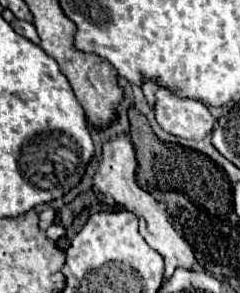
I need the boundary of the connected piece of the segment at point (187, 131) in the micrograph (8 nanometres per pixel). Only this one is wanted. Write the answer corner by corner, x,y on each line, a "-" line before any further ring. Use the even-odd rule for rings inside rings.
159,89
155,97
155,119
167,133
185,139
203,139
213,131
215,119
203,103
179,99
167,89

